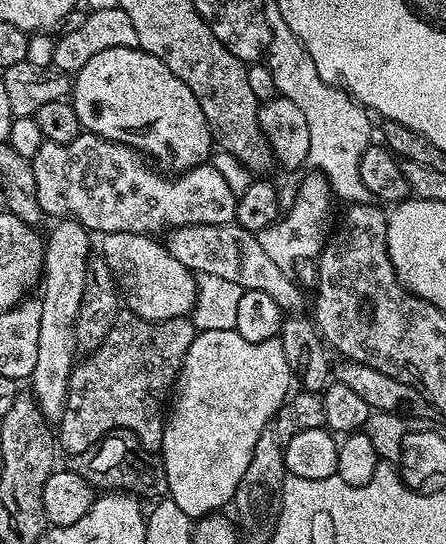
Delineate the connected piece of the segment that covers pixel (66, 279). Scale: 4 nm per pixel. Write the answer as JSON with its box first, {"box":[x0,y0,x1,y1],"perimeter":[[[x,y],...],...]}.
{"box":[29,217,93,421],"perimeter":[[[63,217],[48,235],[45,235],[45,250],[43,252],[43,277],[41,280],[41,337],[37,337],[37,365],[29,380],[30,394],[39,404],[39,411],[44,419],[57,421],[63,415],[63,402],[67,400],[67,386],[71,380],[71,372],[76,366],[77,348],[75,346],[75,322],[77,309],[81,307],[81,293],[85,293],[85,273],[87,261],[93,254],[91,248],[92,232],[83,227],[77,220]]]}

